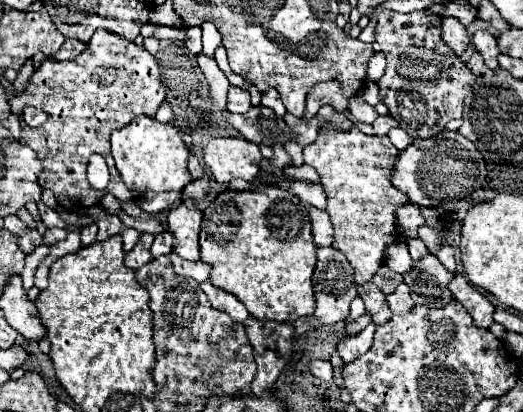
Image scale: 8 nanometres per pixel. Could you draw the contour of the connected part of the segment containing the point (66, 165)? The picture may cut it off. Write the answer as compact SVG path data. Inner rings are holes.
M97 29L87 49L75 59L45 59L33 73L25 93L17 97L21 97L21 105L31 105L49 117L37 129L27 127L21 119L19 139L43 161L39 185L43 189L51 189L59 205L69 211L93 207L99 205L107 193L113 193L121 203L131 201L131 193L115 169L115 161L109 151L109 135L111 131L131 123L137 115L153 117L165 101L165 85L161 81L159 65L145 47L139 47L107 29ZM91 153L99 153L107 159L111 179L105 191L93 189L87 181L87 161Z

